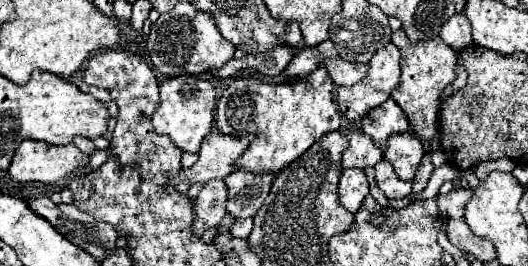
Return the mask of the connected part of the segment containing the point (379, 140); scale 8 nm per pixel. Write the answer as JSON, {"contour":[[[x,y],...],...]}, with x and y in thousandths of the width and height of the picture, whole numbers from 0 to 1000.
{"contour":[[[733,368],[722,398],[703,406],[695,421],[695,436],[688,436],[684,489],[688,489],[688,504],[695,504],[710,534],[710,549],[729,564],[733,519],[748,496],[752,504],[771,496],[775,459],[771,459],[763,414],[756,406],[756,391],[744,368]]]}

